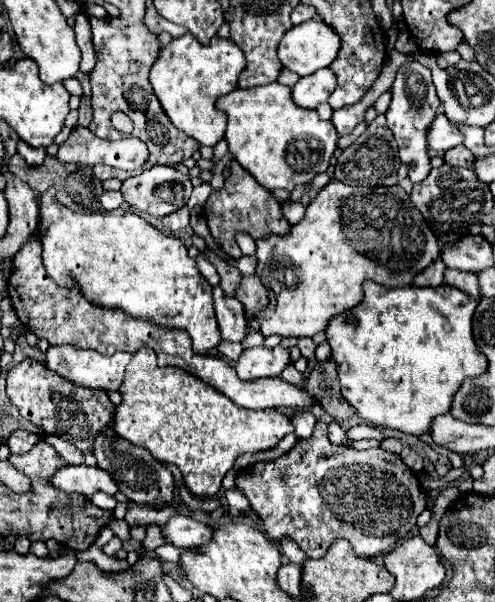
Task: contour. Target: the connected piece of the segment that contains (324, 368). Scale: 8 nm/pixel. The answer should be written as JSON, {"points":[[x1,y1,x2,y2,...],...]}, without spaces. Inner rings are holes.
{"points":[[332,360,318,362,312,368,306,380,306,392,310,392,336,422,344,422,356,414,356,410,350,408,350,404,340,394,338,374]]}

